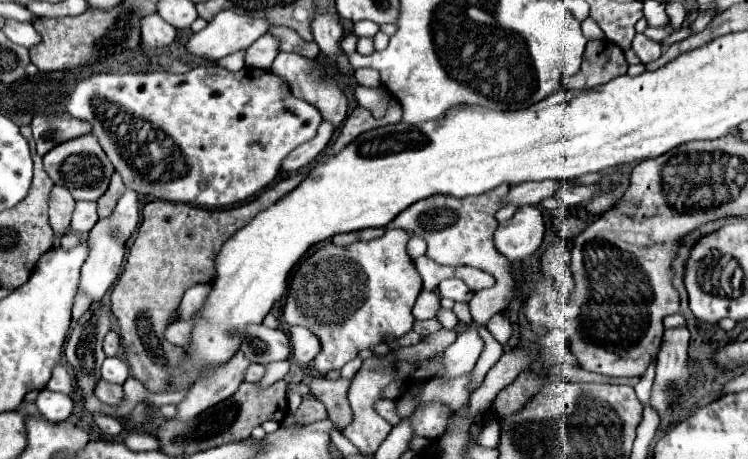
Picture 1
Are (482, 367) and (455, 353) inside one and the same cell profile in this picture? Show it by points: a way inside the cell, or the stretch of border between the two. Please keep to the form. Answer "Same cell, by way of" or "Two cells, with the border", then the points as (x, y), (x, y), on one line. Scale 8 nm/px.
Two cells, with the border (473, 371), (485, 346), (484, 339), (478, 332), (479, 325)

